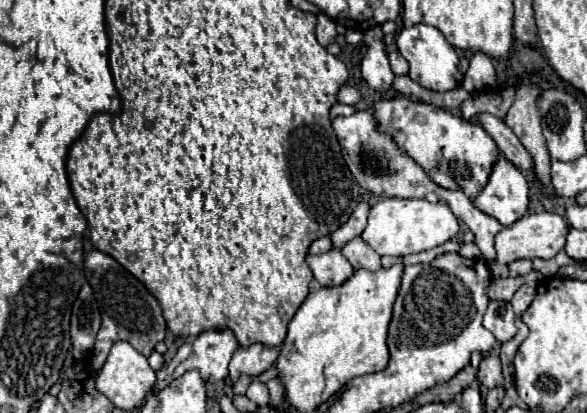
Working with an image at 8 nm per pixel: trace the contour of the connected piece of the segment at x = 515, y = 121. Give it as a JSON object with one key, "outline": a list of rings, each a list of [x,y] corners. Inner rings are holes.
{"outline":[[[520,86],[516,92],[516,100],[512,108],[508,110],[504,122],[512,128],[512,132],[518,136],[522,146],[532,156],[534,160],[532,172],[536,176],[536,182],[540,182],[542,186],[548,186],[550,156],[548,156],[548,146],[540,128],[540,114],[536,108],[538,94],[540,94],[538,86]]]}

